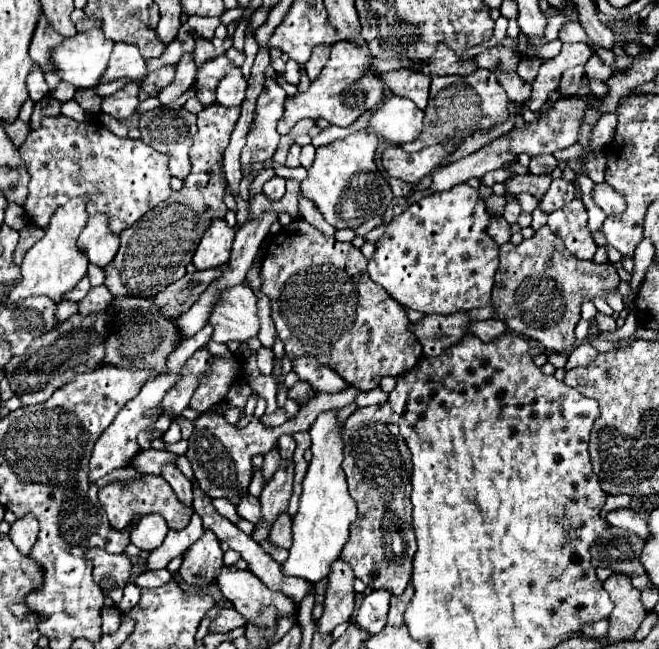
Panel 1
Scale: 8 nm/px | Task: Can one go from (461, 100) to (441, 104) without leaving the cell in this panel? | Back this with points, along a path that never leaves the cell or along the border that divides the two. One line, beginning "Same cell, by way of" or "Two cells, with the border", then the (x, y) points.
Same cell, by way of (452, 107)

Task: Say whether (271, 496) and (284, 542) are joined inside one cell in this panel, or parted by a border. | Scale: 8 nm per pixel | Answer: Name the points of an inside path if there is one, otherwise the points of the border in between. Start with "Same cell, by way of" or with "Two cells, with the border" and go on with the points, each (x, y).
Two cells, with the border (268, 540), (270, 532), (272, 531), (273, 523), (276, 522), (276, 520), (282, 514), (287, 513)

